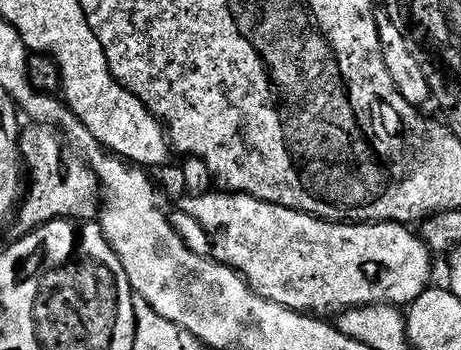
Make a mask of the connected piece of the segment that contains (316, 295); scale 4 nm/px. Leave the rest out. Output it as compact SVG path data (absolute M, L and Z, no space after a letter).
M227 190L193 196L190 203L197 226L212 243L211 259L235 268L256 295L291 312L332 318L347 309L368 305L410 306L429 287L433 253L419 235L411 236L407 227L391 222L349 224L320 220L292 208L292 220L284 220L284 260L288 264L284 268L268 268L272 260L280 260L280 220L272 224L268 212L280 216L282 206Z

